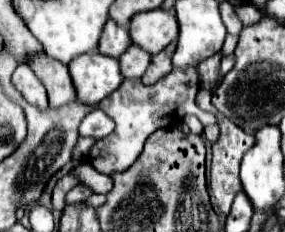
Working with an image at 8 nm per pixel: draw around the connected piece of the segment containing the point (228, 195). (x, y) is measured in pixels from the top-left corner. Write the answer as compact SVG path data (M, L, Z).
M200 89L198 95L196 95L196 105L198 105L200 109L204 109L204 111L212 111L212 113L218 117L218 123L220 123L220 137L218 137L218 141L212 145L212 155L214 155L214 157L212 157L209 189L211 191L211 197L214 197L214 204L220 209L220 213L228 215L234 197L242 191L242 183L240 183L240 177L238 177L242 157L244 157L244 153L246 153L248 149L254 147L256 141L254 141L254 137L252 137L250 133L246 133L246 131L242 131L240 127L236 127L230 119L224 119L224 115L220 117L218 111L212 107L210 97L212 97L210 91Z

